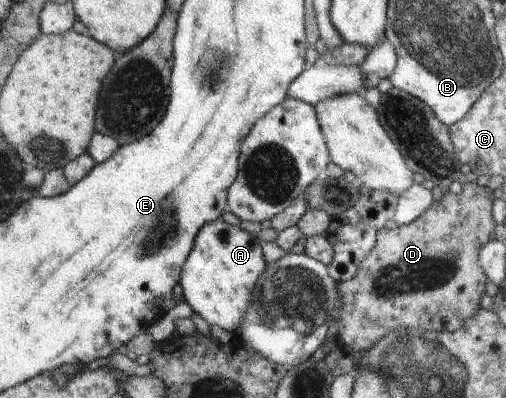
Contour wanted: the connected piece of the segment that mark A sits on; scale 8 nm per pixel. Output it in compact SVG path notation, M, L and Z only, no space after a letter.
M222 218L206 223L196 235L182 268L179 283L183 300L208 324L237 334L242 320L245 320L246 308L250 306L254 284L267 266L262 246L257 235L246 232L240 226L230 225Z

